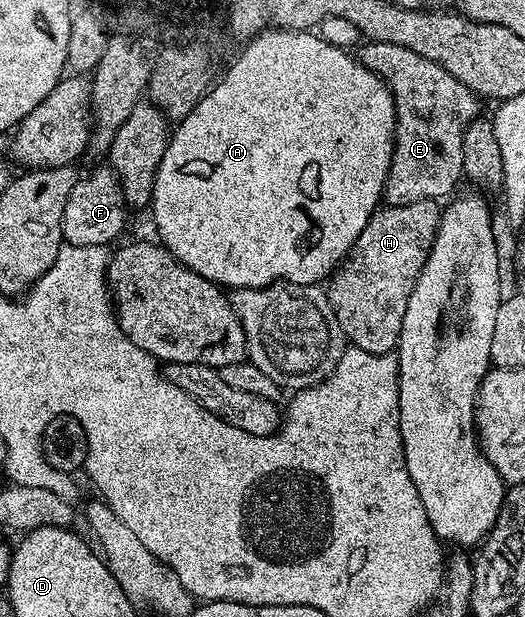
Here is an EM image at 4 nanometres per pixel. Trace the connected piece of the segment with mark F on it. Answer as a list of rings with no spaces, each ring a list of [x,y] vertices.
[[[109,168],[94,170],[87,178],[86,175],[79,177],[77,184],[72,188],[72,192],[66,197],[64,216],[62,217],[62,241],[68,246],[109,247],[110,241],[125,228],[126,214],[128,215],[128,207],[114,171]]]

